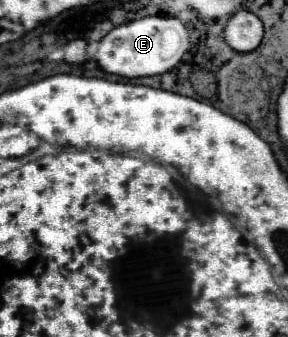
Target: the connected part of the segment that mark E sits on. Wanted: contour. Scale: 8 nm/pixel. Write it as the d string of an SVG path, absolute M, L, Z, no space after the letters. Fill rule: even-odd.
M146 16L146 18L112 28L98 42L94 58L98 66L108 74L114 74L120 78L142 78L142 76L156 76L156 74L170 72L182 60L188 48L190 48L188 30L178 18Z

